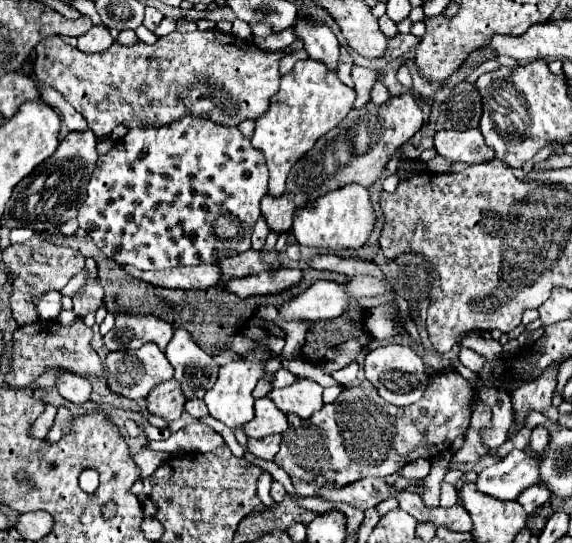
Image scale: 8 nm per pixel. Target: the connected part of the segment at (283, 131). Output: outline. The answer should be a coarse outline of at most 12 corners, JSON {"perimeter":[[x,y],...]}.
{"perimeter":[[318,60],[282,76],[250,140],[268,192],[352,110],[354,88]]}

